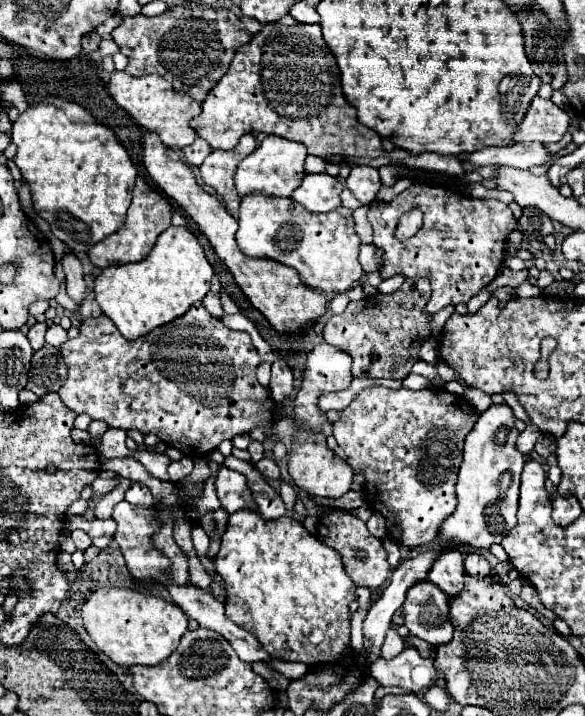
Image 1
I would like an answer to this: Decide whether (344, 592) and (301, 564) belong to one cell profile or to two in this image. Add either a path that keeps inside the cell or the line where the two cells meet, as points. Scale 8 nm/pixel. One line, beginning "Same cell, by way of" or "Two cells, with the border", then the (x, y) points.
Same cell, by way of (320, 589)

